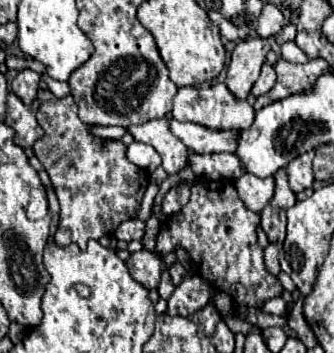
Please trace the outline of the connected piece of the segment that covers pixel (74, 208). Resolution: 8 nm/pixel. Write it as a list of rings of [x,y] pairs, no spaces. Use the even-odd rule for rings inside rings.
[[[39,89],[37,99],[40,107],[36,118],[44,128],[44,136],[34,144],[34,154],[46,168],[60,202],[60,226],[54,240],[58,246],[68,246],[74,242],[86,250],[86,242],[90,238],[100,240],[104,234],[114,232],[120,222],[136,218],[148,186],[148,172],[126,158],[126,144],[122,140],[102,140],[90,132],[90,126],[78,118],[78,106],[74,104],[72,94],[58,100],[50,90]]]

